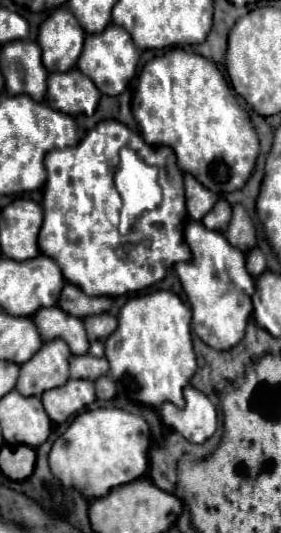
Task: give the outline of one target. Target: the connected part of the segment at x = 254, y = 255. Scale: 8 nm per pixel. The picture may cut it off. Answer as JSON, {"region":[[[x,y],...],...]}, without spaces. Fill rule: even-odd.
{"region":[[[259,247],[247,253],[247,271],[251,273],[251,277],[259,277],[259,273],[265,271],[265,255],[261,253]]]}

